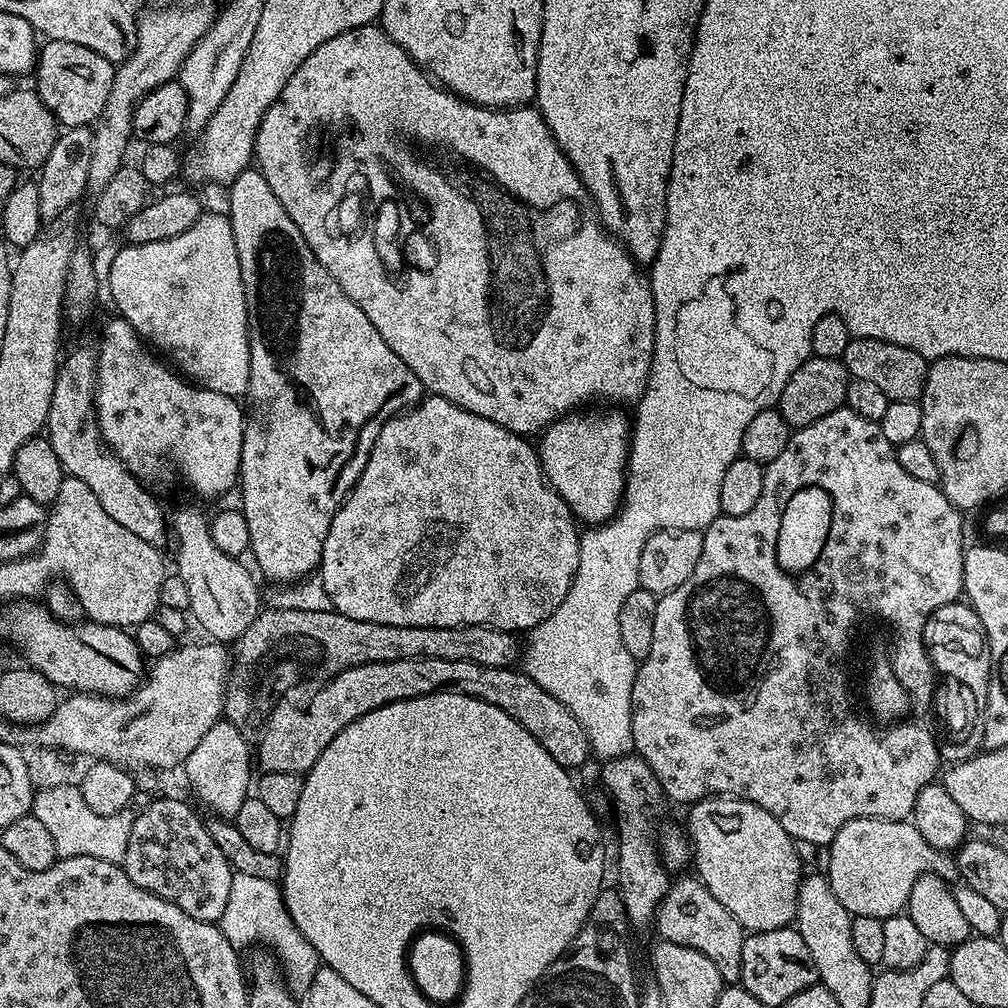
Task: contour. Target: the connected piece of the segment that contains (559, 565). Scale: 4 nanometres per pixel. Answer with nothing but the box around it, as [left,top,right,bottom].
[318,395,580,634]

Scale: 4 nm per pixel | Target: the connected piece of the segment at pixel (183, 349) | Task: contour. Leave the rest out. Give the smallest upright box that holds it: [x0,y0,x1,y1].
[110,211,250,398]

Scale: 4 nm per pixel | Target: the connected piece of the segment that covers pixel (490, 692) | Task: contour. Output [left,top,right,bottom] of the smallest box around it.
[254,656,593,774]

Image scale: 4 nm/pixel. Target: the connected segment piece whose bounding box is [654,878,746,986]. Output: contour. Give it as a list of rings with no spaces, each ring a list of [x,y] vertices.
[[[691,879],[680,880],[677,884],[675,881],[669,887],[666,898],[662,898],[656,911],[655,935],[666,942],[678,942],[678,946],[690,946],[690,950],[698,950],[698,954],[706,954],[706,958],[718,966],[718,974],[722,974],[725,985],[735,985],[742,974],[742,946],[746,929],[699,879]]]

